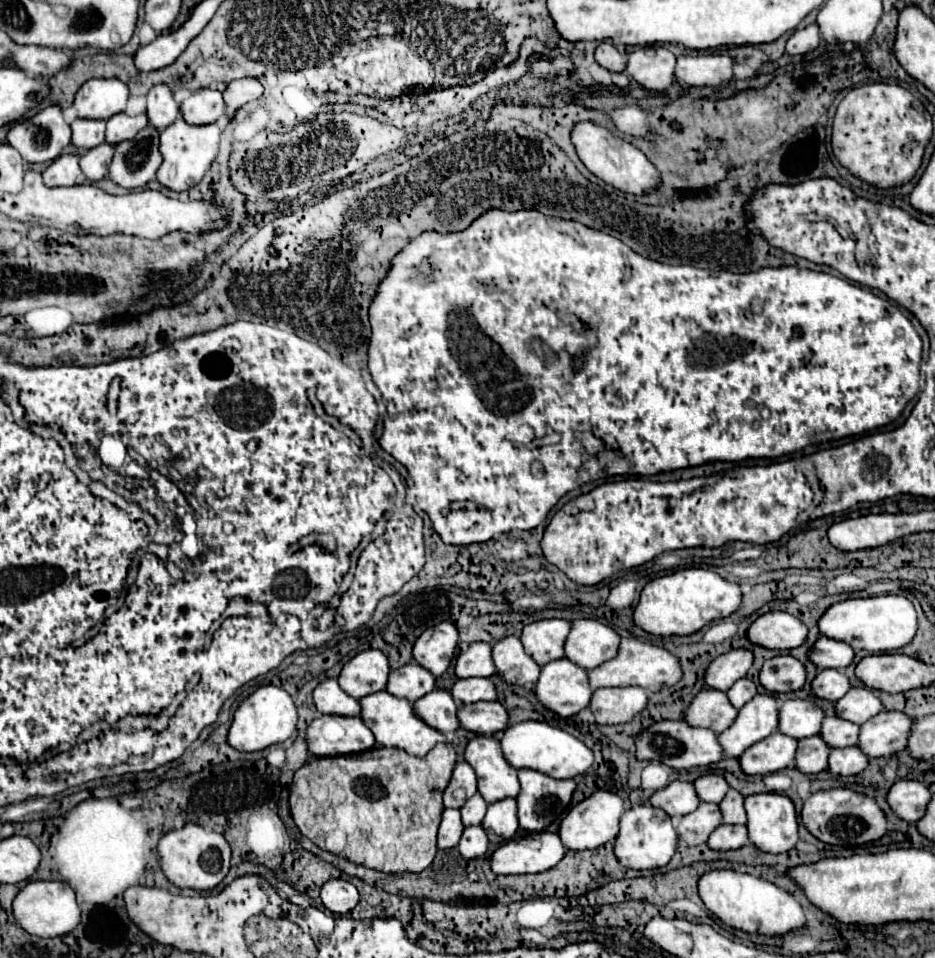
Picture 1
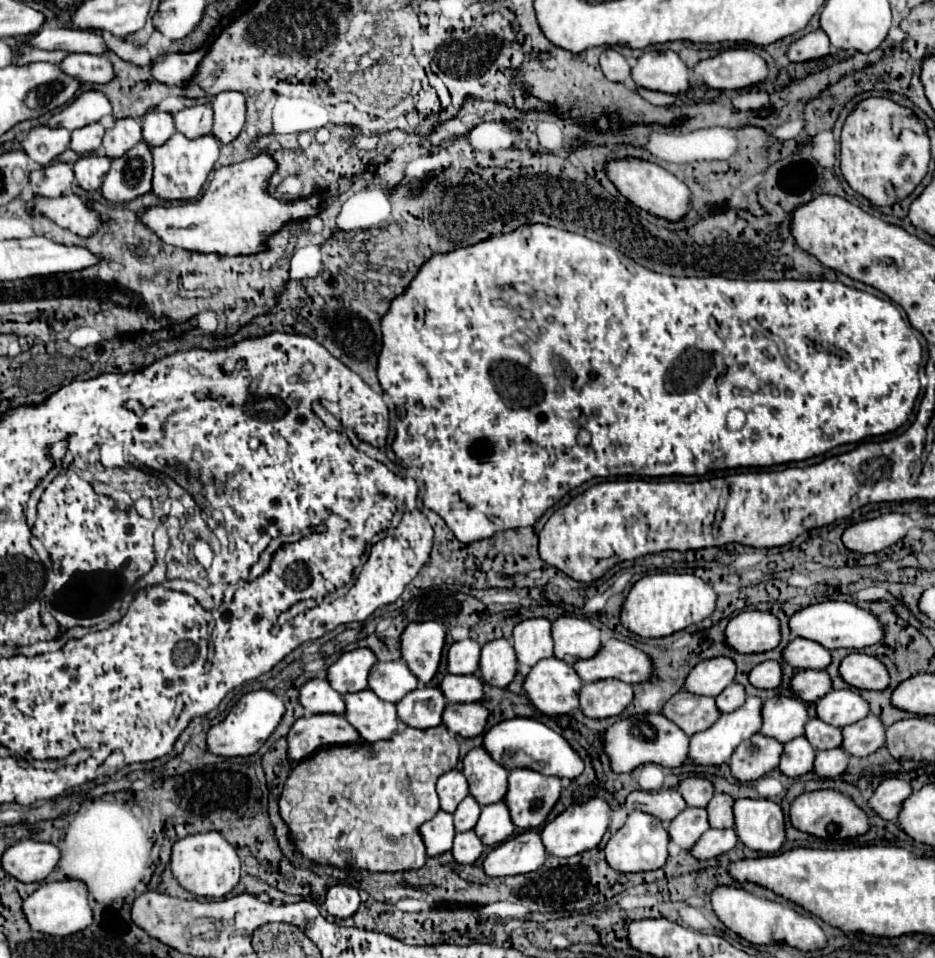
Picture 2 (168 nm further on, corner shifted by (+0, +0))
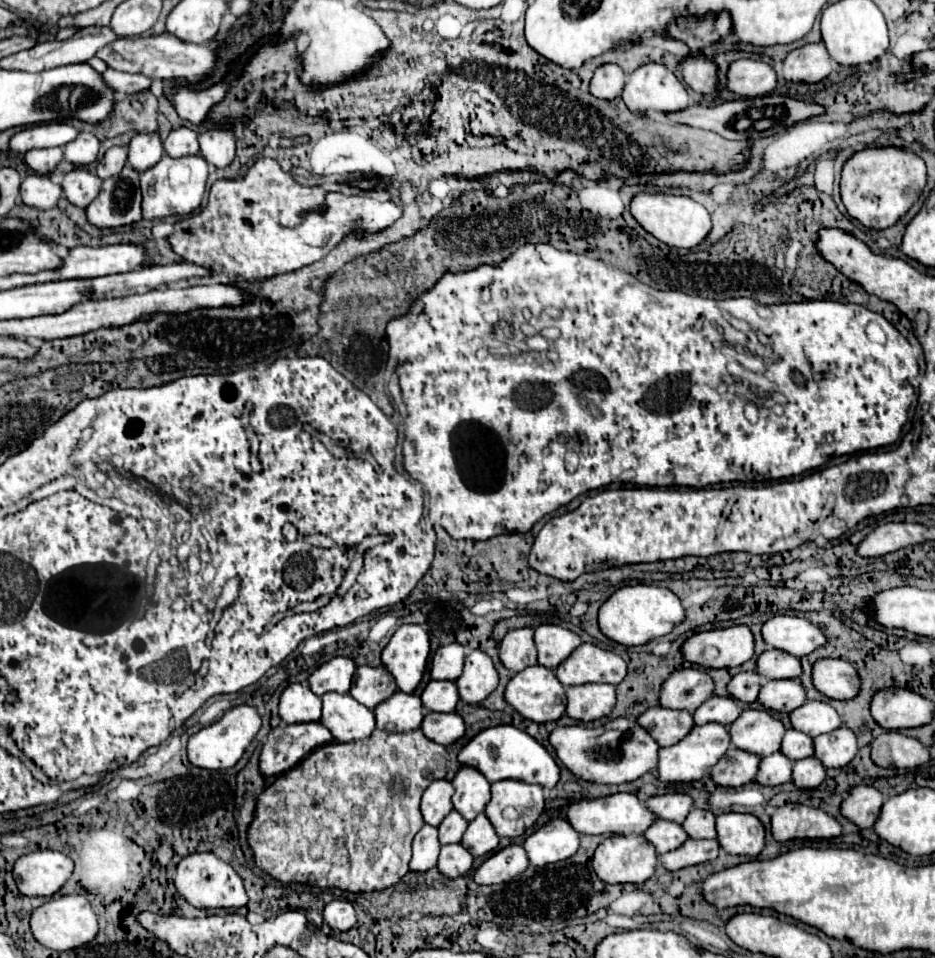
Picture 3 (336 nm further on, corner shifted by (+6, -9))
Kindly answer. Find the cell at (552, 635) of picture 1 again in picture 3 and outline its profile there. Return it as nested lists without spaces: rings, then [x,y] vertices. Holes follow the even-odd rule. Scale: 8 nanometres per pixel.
[[[517,628],[505,634],[499,644],[499,660],[505,668],[521,672],[527,666],[537,664],[537,650],[531,628]]]

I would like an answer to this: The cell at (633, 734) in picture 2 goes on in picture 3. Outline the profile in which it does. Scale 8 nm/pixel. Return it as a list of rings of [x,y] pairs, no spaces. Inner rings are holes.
[[[615,718],[599,728],[557,726],[549,732],[549,744],[563,766],[579,780],[599,784],[625,784],[641,778],[657,766],[659,744],[643,730],[635,718]]]

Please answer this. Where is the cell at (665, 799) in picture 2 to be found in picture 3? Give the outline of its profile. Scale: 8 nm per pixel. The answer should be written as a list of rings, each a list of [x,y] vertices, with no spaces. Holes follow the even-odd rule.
[[[619,792],[613,796],[603,796],[603,798],[593,798],[593,800],[577,800],[571,802],[563,808],[563,814],[567,822],[571,822],[573,830],[579,834],[643,834],[653,822],[655,816],[647,810],[647,806],[629,792]]]

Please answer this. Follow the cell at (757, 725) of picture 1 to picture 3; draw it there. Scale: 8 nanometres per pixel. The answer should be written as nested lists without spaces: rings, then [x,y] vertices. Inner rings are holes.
[[[705,724],[705,726],[693,726],[691,734],[687,734],[687,738],[679,740],[675,746],[667,746],[659,750],[659,780],[665,784],[687,784],[687,782],[695,782],[701,776],[709,774],[709,770],[715,766],[715,762],[727,752],[727,748],[731,746],[729,740],[729,732],[727,726],[723,724]]]

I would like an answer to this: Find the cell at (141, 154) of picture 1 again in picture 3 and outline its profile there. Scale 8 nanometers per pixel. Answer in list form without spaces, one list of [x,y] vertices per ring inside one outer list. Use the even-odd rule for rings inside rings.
[[[129,164],[113,178],[103,180],[99,196],[85,208],[95,228],[119,228],[141,220],[139,172]]]

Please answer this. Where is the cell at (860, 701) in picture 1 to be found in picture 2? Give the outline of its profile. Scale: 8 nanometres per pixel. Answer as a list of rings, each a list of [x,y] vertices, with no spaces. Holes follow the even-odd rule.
[[[853,689],[829,691],[817,703],[817,715],[835,727],[847,727],[869,715],[869,703]]]

